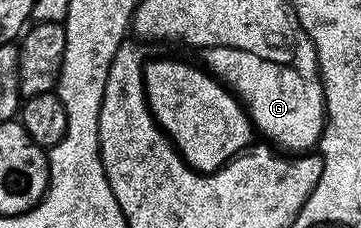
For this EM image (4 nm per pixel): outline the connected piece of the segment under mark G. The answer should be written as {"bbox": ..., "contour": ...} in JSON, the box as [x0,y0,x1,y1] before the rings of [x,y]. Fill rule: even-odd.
{"bbox":[199,40,326,152],"contour":[[[310,40],[299,43],[295,61],[291,64],[266,60],[246,52],[242,48],[206,46],[199,51],[203,69],[234,92],[236,98],[246,107],[253,127],[260,130],[272,142],[285,146],[288,152],[308,152],[319,143],[324,134],[326,115],[324,112],[324,82],[320,79],[320,65],[316,62],[316,45]]]}

